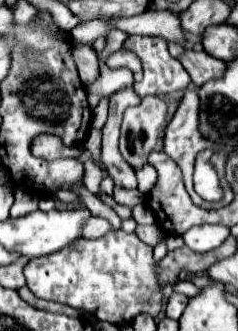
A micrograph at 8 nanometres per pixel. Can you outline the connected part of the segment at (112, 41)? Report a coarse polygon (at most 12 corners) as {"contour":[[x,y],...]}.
{"contour":[[113,29],[103,35],[107,45],[101,51],[99,65],[111,53],[119,51],[127,33]]}

